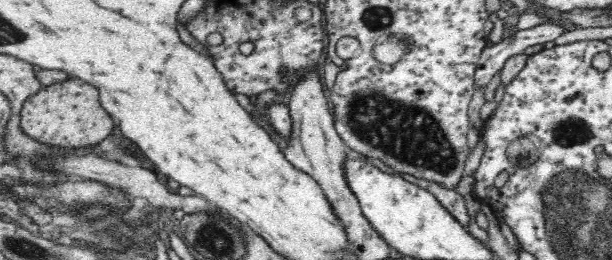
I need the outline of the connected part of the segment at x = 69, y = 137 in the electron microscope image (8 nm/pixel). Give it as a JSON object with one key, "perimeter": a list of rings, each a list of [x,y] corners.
{"perimeter":[[[79,79],[42,87],[27,98],[19,111],[19,126],[25,135],[41,144],[59,149],[97,145],[107,135],[111,135],[113,125],[115,123],[99,103],[99,91]]]}

